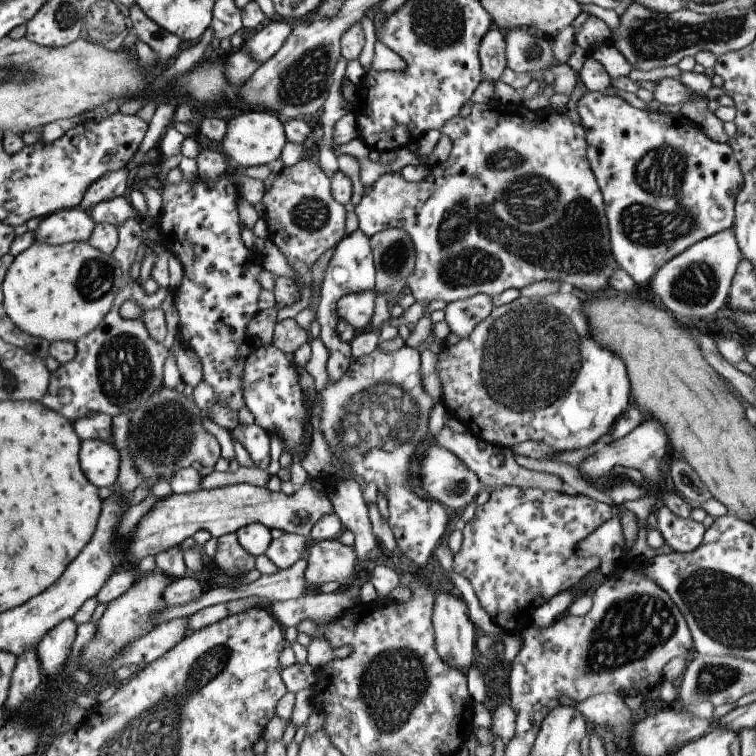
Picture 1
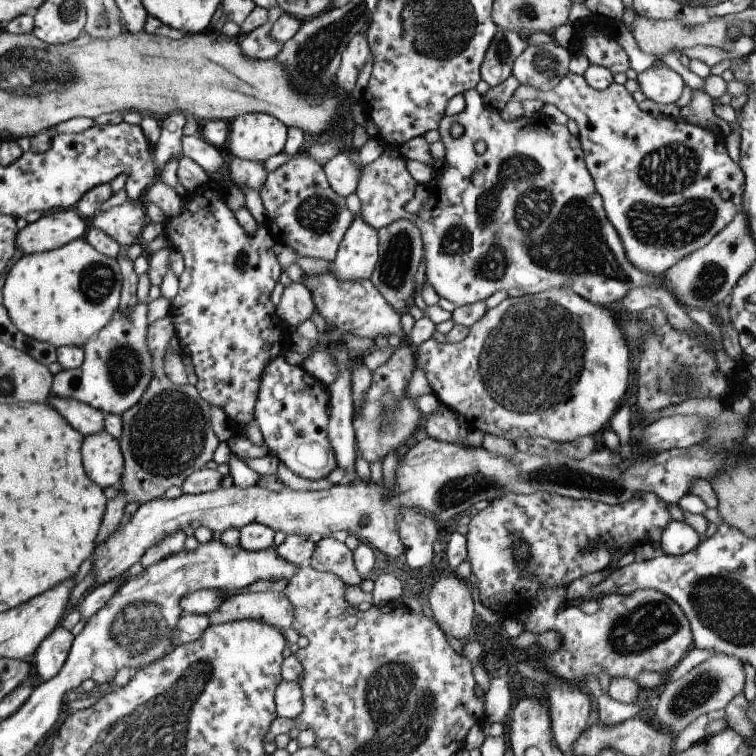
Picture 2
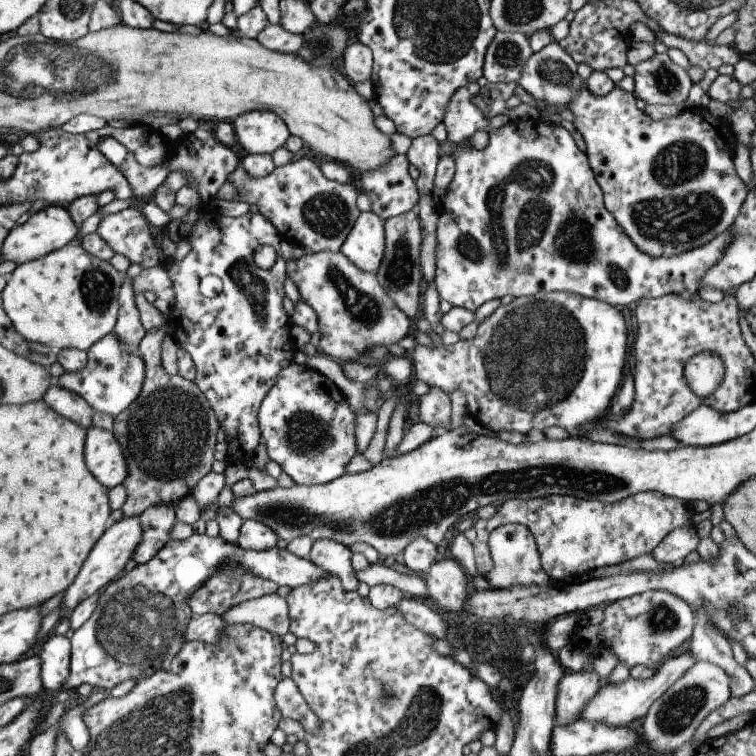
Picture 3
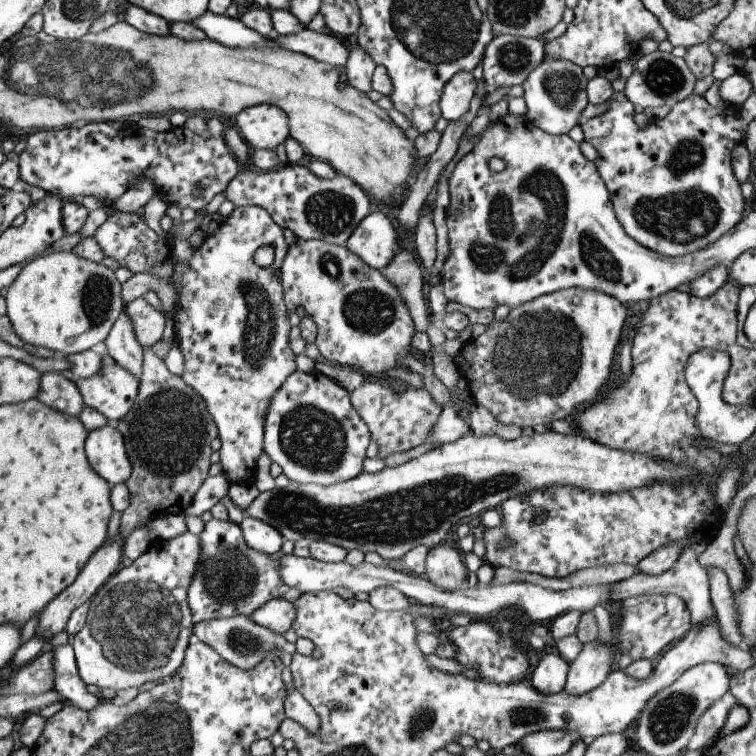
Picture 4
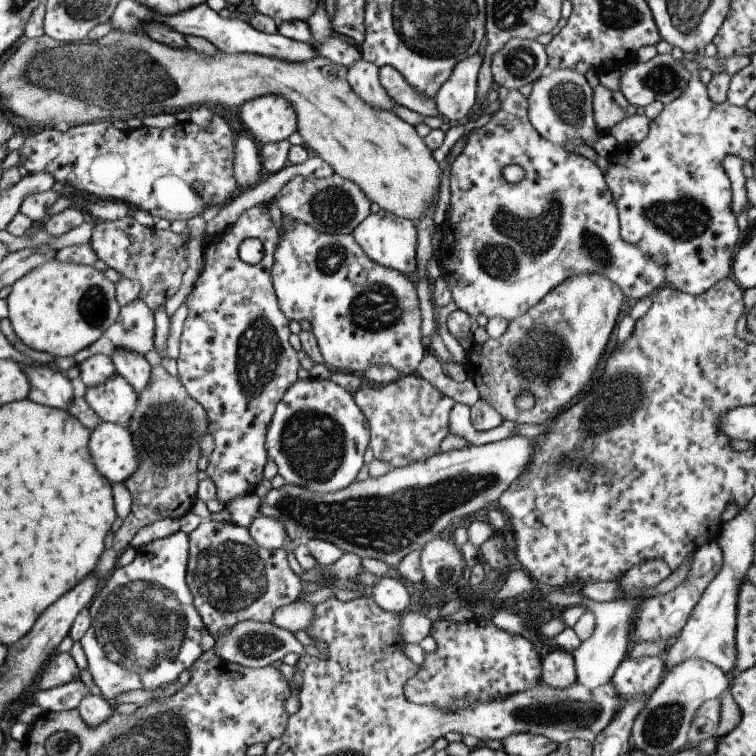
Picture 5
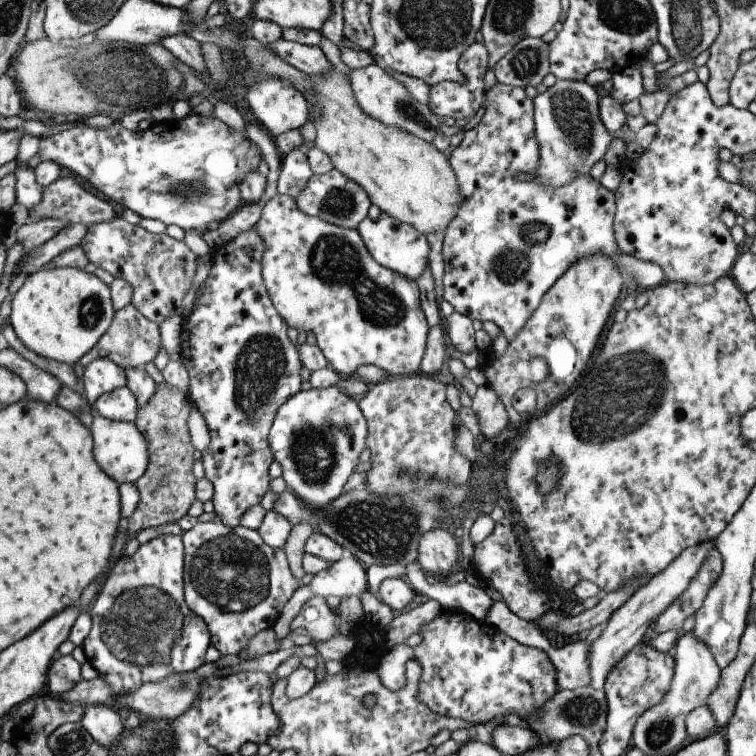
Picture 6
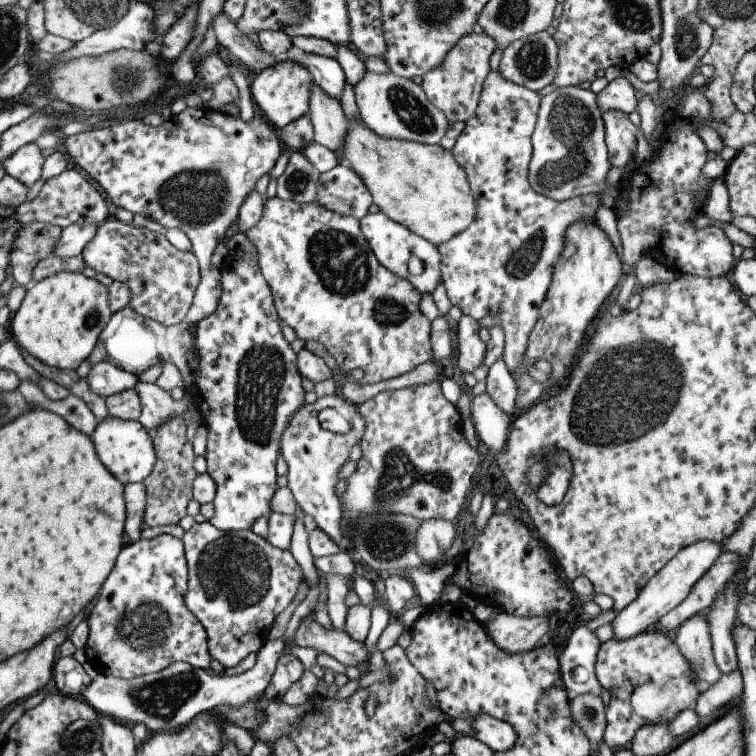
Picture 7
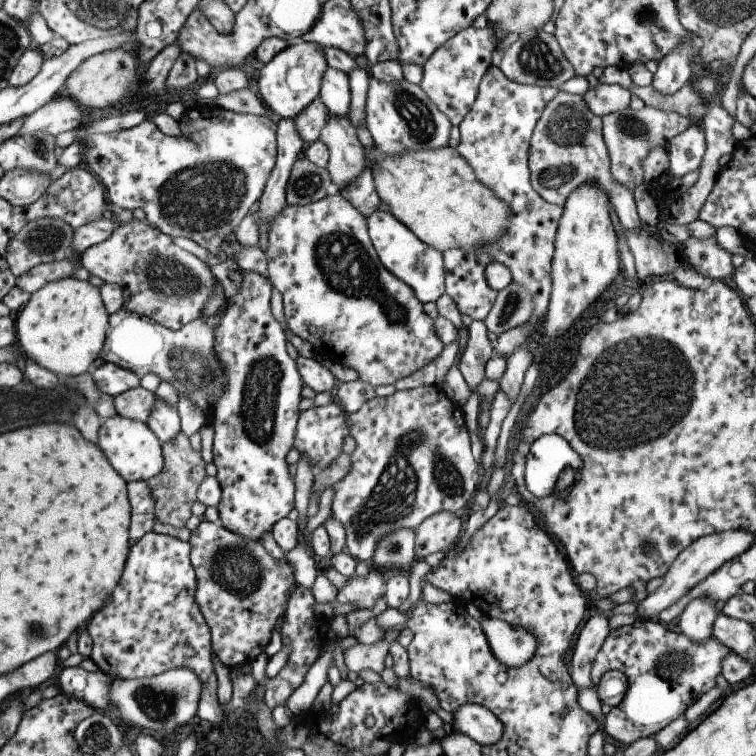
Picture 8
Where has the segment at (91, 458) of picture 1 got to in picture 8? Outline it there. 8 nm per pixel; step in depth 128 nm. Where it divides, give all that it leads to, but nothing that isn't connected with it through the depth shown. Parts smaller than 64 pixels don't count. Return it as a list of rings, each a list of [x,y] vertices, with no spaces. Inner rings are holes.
[[[116,415],[102,420],[98,434],[100,450],[127,483],[147,481],[162,472],[164,457],[161,442],[145,422],[133,421],[128,417]]]

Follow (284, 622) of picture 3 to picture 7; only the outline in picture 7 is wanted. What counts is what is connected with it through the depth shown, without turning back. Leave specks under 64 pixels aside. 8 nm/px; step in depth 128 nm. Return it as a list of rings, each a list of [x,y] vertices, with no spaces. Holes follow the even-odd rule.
[[[297,513],[294,516],[295,525],[289,551],[300,564],[303,578],[311,589],[314,585],[318,585],[319,573],[314,564],[315,558],[309,549],[309,532],[304,527],[303,516]],[[303,618],[291,642],[295,646],[312,647],[330,654],[346,667],[369,662],[370,650],[365,643],[355,641],[344,630],[325,630],[320,623]]]

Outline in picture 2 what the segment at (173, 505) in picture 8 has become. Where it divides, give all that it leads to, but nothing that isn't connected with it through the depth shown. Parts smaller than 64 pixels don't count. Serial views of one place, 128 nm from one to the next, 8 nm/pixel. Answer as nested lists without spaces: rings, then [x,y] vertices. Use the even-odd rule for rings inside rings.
[[[170,316],[148,326],[146,342],[152,355],[153,375],[142,398],[121,414],[123,429],[118,439],[125,465],[119,488],[123,489],[127,502],[143,505],[148,501],[162,498],[166,490],[172,486],[181,487],[192,472],[200,470],[212,460],[212,455],[220,444],[210,425],[210,404],[198,394],[198,389],[194,385],[175,385],[166,376],[163,360],[170,338],[174,334],[175,328]]]

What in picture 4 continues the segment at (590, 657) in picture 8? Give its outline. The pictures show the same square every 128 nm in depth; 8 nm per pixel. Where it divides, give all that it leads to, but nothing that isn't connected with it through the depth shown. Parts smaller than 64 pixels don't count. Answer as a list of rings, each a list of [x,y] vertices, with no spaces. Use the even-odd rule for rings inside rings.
[[[558,652],[546,654],[538,663],[538,666],[532,672],[532,688],[540,692],[542,696],[558,694],[562,692],[566,685],[566,678],[570,670],[567,663]]]

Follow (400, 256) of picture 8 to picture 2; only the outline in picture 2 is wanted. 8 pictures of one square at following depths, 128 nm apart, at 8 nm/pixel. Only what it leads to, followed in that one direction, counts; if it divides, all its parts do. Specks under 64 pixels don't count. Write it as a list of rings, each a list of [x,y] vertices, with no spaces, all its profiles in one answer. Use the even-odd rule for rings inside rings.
[[[357,214],[339,244],[332,272],[339,281],[370,279],[378,259],[378,231]]]

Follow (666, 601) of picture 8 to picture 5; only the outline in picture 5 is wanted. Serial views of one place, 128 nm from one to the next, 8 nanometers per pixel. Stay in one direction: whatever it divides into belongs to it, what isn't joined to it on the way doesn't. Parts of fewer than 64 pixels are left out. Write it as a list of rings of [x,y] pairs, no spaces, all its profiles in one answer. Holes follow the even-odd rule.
[[[628,597],[627,599],[604,602],[604,604],[596,604],[596,601],[592,602],[592,600],[588,602],[588,608],[594,611],[596,626],[593,635],[581,642],[580,646],[571,652],[575,660],[576,684],[594,690],[611,682],[618,665],[631,650],[631,628],[635,621],[635,613],[646,599],[648,598]]]

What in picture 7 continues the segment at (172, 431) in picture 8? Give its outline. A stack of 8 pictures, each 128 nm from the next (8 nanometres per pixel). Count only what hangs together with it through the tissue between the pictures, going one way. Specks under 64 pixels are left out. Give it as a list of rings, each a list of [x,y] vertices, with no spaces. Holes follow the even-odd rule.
[[[139,382],[134,390],[138,393],[141,402],[141,415],[138,422],[142,423],[150,432],[155,433],[162,423],[176,417],[182,417],[190,394],[187,391],[182,402],[174,400],[172,395],[158,387],[156,383]]]

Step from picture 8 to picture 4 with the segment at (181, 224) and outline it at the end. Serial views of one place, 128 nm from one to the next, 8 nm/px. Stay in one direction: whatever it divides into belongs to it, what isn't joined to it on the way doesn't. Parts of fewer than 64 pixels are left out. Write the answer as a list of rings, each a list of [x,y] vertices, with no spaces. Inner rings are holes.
[[[212,118],[208,120],[208,130],[210,132],[209,138],[203,138],[201,135],[196,134],[195,132],[186,131],[184,127],[180,128],[171,128],[169,131],[164,133],[156,133],[152,130],[148,130],[146,128],[141,128],[137,124],[133,126],[122,126],[112,123],[90,123],[86,124],[86,126],[82,128],[62,128],[62,129],[42,129],[36,130],[35,133],[30,135],[26,142],[26,150],[20,154],[18,158],[19,164],[19,176],[20,179],[29,185],[36,186],[42,188],[46,193],[56,196],[60,200],[72,201],[72,200],[80,200],[85,196],[94,196],[97,199],[104,200],[106,205],[111,205],[114,201],[120,199],[128,190],[129,186],[132,185],[132,182],[136,180],[136,178],[140,178],[142,175],[148,175],[150,180],[154,180],[154,184],[156,184],[156,189],[159,192],[164,194],[168,194],[169,204],[179,204],[181,209],[191,208],[194,211],[201,210],[204,206],[207,206],[218,194],[226,191],[226,188],[229,186],[230,180],[238,174],[239,162],[235,158],[235,155],[229,150],[225,140],[224,140],[224,130],[226,126],[223,125],[223,122],[220,118]],[[195,189],[201,189],[201,194],[199,196],[195,196]]]

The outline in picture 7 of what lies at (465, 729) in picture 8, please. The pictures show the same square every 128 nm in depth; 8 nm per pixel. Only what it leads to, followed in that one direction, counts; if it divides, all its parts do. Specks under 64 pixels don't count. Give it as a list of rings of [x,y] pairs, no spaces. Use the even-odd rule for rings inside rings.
[[[478,714],[470,719],[472,734],[494,752],[508,750],[516,742],[516,731],[509,722],[489,714]]]

